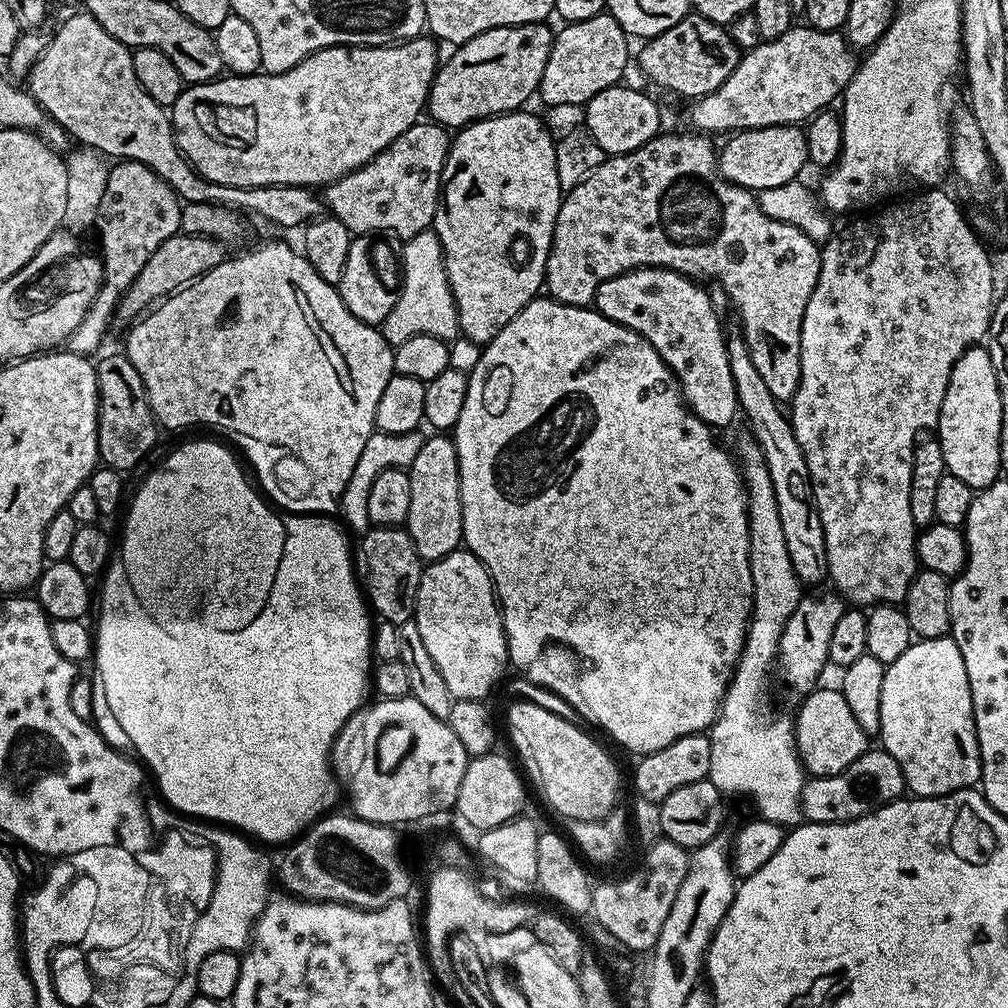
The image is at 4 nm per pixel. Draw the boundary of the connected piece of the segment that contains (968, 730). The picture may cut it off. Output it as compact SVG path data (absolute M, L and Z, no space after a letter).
M951 635L929 640L917 639L898 657L898 662L887 665L882 678L882 722L879 743L902 766L905 789L913 797L945 796L961 792L980 782L980 747L976 737L976 723L972 713L970 682L966 678L966 662L952 641Z

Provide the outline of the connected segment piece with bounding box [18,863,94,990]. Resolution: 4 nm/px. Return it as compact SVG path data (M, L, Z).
M53 863L49 867L48 877L41 882L40 888L36 888L28 897L23 897L18 908L18 927L22 933L22 955L24 966L28 969L28 976L32 979L35 988L43 987L42 961L49 951L57 944L72 941L84 932L86 922L94 914L94 906L80 904L80 900L66 892L70 886L69 868L59 868Z

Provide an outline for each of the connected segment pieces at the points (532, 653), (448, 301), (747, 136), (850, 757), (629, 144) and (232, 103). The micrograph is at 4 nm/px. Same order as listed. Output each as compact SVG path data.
M537 298L537 299L534 299L534 300L532 300L532 301L531 301L531 302L530 302L530 303L529 303L529 304L527 304L527 305L526 305L526 307L525 307L525 308L523 308L523 309L522 309L522 310L521 310L521 312L520 312L520 313L518 313L518 315L517 315L517 316L515 316L515 317L514 317L514 318L513 318L513 320L511 320L511 321L510 321L510 322L506 322L506 326L502 326L502 330L498 330L498 334L497 334L497 335L496 335L496 336L495 336L495 337L494 337L494 339L492 339L492 340L491 340L491 341L490 341L490 343L488 343L488 344L486 344L486 345L483 345L483 348L482 348L482 351L481 351L481 354L480 354L480 357L479 357L479 358L478 358L478 362L477 362L477 365L476 365L476 366L474 366L474 368L473 368L473 370L472 370L472 372L470 372L470 373L468 373L468 389L467 389L467 390L466 390L466 402L465 402L465 404L464 404L464 405L463 405L463 406L462 406L462 414L458 414L458 422L457 422L457 423L456 423L456 427L455 427L455 429L454 429L454 439L455 439L455 442L456 442L456 453L457 453L457 454L458 454L458 474L459 474L459 475L460 475L460 501L461 501L461 502L462 502L462 526L463 526L463 527L464 527L464 539L463 539L463 541L462 541L462 544L463 544L463 547L464 547L464 548L465 548L465 549L467 549L467 551L470 551L470 552L473 552L473 553L474 553L474 555L475 555L475 556L476 556L476 557L477 557L477 558L478 558L478 559L480 559L480 561L481 561L481 562L483 562L483 564L484 564L484 569L485 569L485 570L486 570L486 571L487 571L487 572L488 572L488 573L489 573L489 574L490 574L490 578L491 578L491 579L492 579L492 587L493 587L493 588L495 588L495 590L496 590L496 599L497 599L497 601L498 601L498 603L499 603L499 605L500 605L500 615L501 615L501 616L503 616L503 617L504 617L504 633L505 633L505 634L506 634L506 642L507 642L507 643L508 643L508 662L509 662L509 665L511 665L511 667L512 667L512 668L513 668L513 669L515 669L515 668L518 668L518 670L525 670L525 669L526 669L526 668L527 668L527 667L528 667L528 666L530 666L530 662L531 662L531 661L533 661L533 659L534 659L534 658L535 658L535 657L537 657L537 655L538 655L538 652L539 652L539 651L541 651L541 650L542 650L542 649L543 649L543 648L544 648L544 647L546 647L546 646L547 646L547 645L548 645L548 644L561 644L561 645L562 645L562 647L566 647L566 648L569 648L569 649L570 649L570 651L572 651L572 652L573 652L573 653L574 653L574 655L576 655L576 657L577 657L577 659L578 659L578 660L579 660L579 663L580 663L580 664L581 664L581 665L582 665L582 667L581 667L581 668L580 668L580 694L579 694L579 699L580 699L580 700L581 700L581 701L582 701L582 702L583 702L583 700L584 700L584 704L585 704L585 706L586 706L586 707L588 707L588 712L589 712L589 714L590 714L590 715L592 715L592 716L593 716L593 718L594 718L594 719L596 719L596 720L597 720L597 722L598 722L598 723L600 723L600 724L601 724L601 726L602 726L602 727L604 727L604 728L605 728L605 730L606 730L606 731L608 731L608 732L609 732L609 734L610 734L610 735L612 735L612 736L613 736L613 738L614 738L614 739L616 739L616 740L617 740L617 742L618 742L618 743L620 743L620 744L621 744L621 746L622 746L622 747L624 747L624 748L629 748L629 750L630 750L630 751L632 751L632 752L636 752L636 753L635 753L635 754L643 754L643 753L646 753L646 752L653 752L653 751L654 751L654 750L662 750L662 746L670 746L670 742L678 742L678 738L682 738L682 737L683 737L683 736L685 736L685 735L686 735L686 734L694 734L694 733L695 733L695 732L703 732L703 733L707 733L707 732L708 732L708 731L709 731L709 729L711 729L711 727L712 727L712 724L713 724L713 723L714 723L714 722L715 722L715 720L716 720L716 717L717 717L717 716L719 716L719 714L720 714L720 704L721 704L721 703L723 703L723 701L724 701L724 696L725 696L725 695L727 695L727 693L728 693L728 684L729 684L729 683L731 683L731 681L732 681L732 673L733 673L733 672L735 672L735 671L736 671L736 663L737 663L737 662L739 662L739 660L740 660L740 655L741 655L741 654L742 654L742 650L743 650L743 649L744 649L744 639L745 639L745 638L746 638L746 634L747 634L747 633L748 633L748 622L749 622L749 620L751 620L751 619L752 619L752 595L753 595L753 594L754 594L754 582L753 582L753 581L752 581L752 571L751 571L751 570L750 570L750 542L749 542L749 541L748 541L748 489L747 489L747 488L745 488L745 487L744 487L744 477L743 477L743 475L742 475L742 468L741 468L741 465L740 465L740 464L739 464L739 463L738 463L738 460L737 460L737 457L736 457L736 456L735 456L735 455L733 455L733 453L732 453L732 456L731 456L731 454L730 454L730 453L728 453L728 452L727 452L727 450L726 450L726 449L724 449L724 448L723 448L723 446L722 446L722 445L720 445L720 444L719 444L719 442L718 442L718 441L716 441L716 440L715 440L715 438L714 438L714 437L712 437L712 435L714 435L714 432L713 432L713 429L712 429L712 428L711 428L711 427L709 427L709 425L706 425L706 424L703 424L703 422L702 422L702 421L701 421L701 420L700 420L700 419L698 419L698 417L697 417L697 416L696 416L696 415L694 415L694 413L692 413L692 412L691 412L691 411L690 411L690 410L689 410L689 408L688 408L688 406L687 406L687 404L685 404L685 403L684 403L684 395L682 395L682 394L681 394L681 393L680 393L680 383L678 383L678 382L677 382L677 381L676 381L676 375L675 375L675 374L673 374L673 373L672 373L672 372L671 372L671 370L670 370L670 369L668 369L668 367L667 367L667 366L666 366L666 362L665 362L665 361L664 361L664 359L663 359L663 358L661 358L661 357L660 357L660 355L659 355L659 354L658 354L658 350L654 350L654 346L650 346L650 342L646 342L646 338L642 338L642 337L641 337L641 336L639 336L639 335L638 335L638 333L636 333L636 332L635 332L635 331L634 331L634 330L630 330L630 329L629 329L629 328L627 328L627 327L626 327L626 326L622 326L622 325L621 325L621 324L619 324L619 323L618 323L618 322L614 322L614 321L613 321L613 320L611 320L611 319L610 319L610 318L606 318L606 317L605 317L605 316L603 316L603 315L602 315L602 314L601 314L601 313L600 313L600 312L597 312L597 311L596 311L596 309L595 309L595 307L592 307L592 306L585 306L585 307L582 307L582 308L579 308L579 307L578 307L578 306L570 306L570 305L569 305L569 304L563 304L563 303L562 303L562 302L558 302L558 301L557 301L557 300L554 300L554 299L551 299L551 298Z
M435 231L414 234L402 244L402 283L400 297L384 320L382 331L388 343L395 346L418 334L430 334L439 340L452 342L461 335L456 300L444 265L444 251Z
M794 124L745 128L729 135L718 152L720 174L732 184L747 188L749 192L774 190L774 186L786 186L797 179L804 164L809 163L805 129Z
M817 686L799 701L800 713L794 716L796 749L809 777L833 776L850 766L870 747L870 738L858 726L850 705L839 687Z
M621 82L606 90L598 90L598 94L594 94L594 98L590 98L582 108L583 127L608 156L630 154L630 150L638 150L638 146L650 142L661 131L659 106L646 93L626 85Z
M421 34L415 36L412 40L393 42L379 46L341 46L338 48L323 48L314 54L310 54L302 62L298 62L298 66L294 66L289 72L274 72L271 74L257 74L254 76L234 76L228 74L223 78L210 80L206 84L194 84L185 87L184 91L181 92L180 97L170 106L172 133L176 135L176 145L180 147L180 152L192 163L192 167L195 168L197 172L201 172L201 174L210 182L218 182L222 186L246 186L247 188L253 188L254 186L274 186L275 184L297 184L303 188L310 189L315 189L317 187L316 184L320 184L319 186L327 186L334 183L338 178L350 174L354 169L362 167L366 162L373 160L378 153L389 148L389 146L392 145L392 143L394 143L394 141L396 141L402 134L406 134L406 130L410 130L410 126L414 126L421 119L422 113L425 111L428 102L428 91L432 88L432 79L436 77L436 70L438 67L438 59L436 60L436 47L438 47L438 44L435 39Z

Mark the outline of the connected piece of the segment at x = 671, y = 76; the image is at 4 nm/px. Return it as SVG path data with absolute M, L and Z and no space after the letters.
M689 14L670 30L657 32L643 41L640 68L660 88L680 96L699 98L716 92L738 66L742 50L730 38L727 27L710 22L710 18Z

